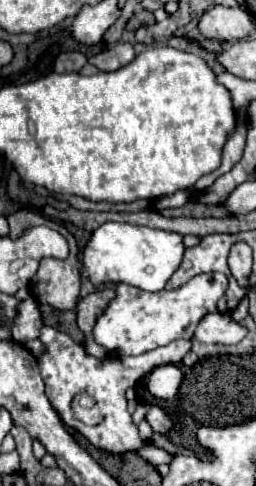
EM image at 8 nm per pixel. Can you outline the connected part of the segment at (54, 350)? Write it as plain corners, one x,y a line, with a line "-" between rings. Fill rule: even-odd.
40,328
40,342
46,346
46,350
38,356
38,368
42,374
42,380
46,384
46,396
50,404
56,408
60,418
78,430
92,446
102,448
106,452
124,454
130,450
138,450
144,446
144,442
138,436
138,428
132,424
132,416
126,410
126,388
132,382
138,382
138,378
150,374
154,368
164,364
180,364
184,354
190,350
188,340
174,340
168,346
154,348
150,352
144,352
140,356
106,356
106,358
94,358
90,356
80,344
76,344
70,336
50,328
-
80,392
90,394
96,402
104,404
102,410
102,422
98,426
88,426
72,416
72,398

